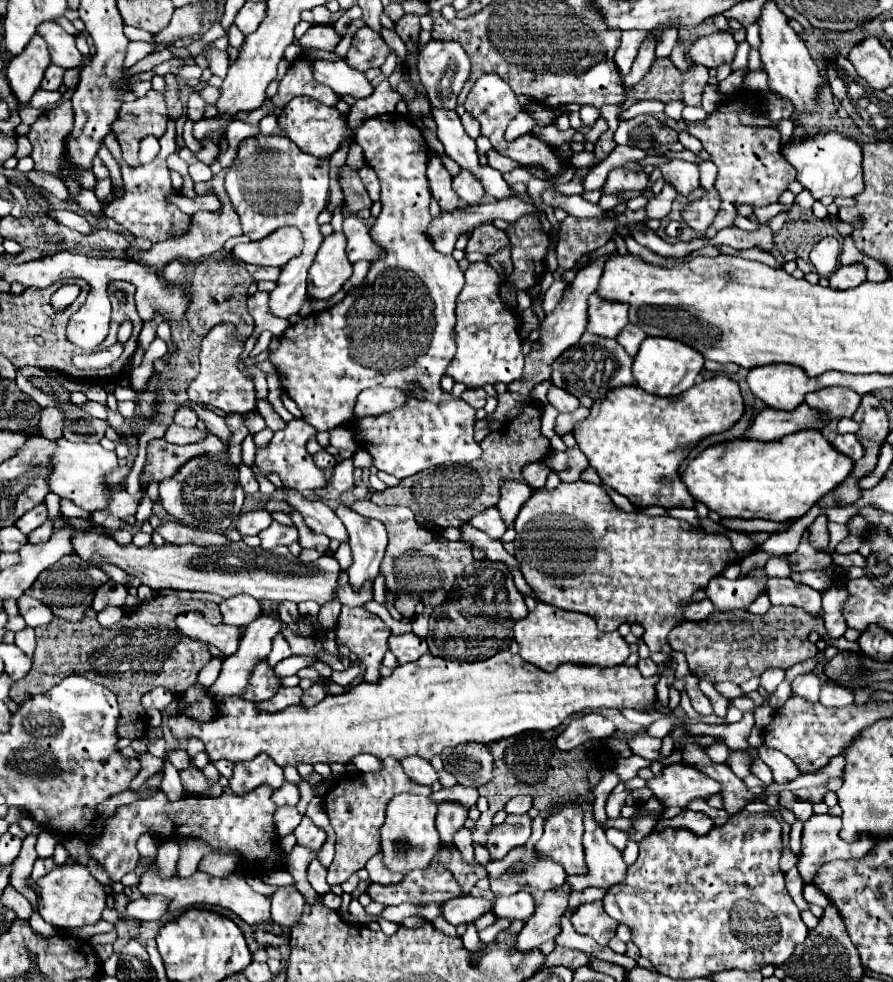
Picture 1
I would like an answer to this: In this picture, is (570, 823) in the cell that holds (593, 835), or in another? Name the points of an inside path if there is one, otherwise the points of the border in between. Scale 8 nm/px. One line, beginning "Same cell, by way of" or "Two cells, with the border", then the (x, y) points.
Two cells, with the border (567, 874), (574, 874), (580, 876), (588, 874), (588, 868), (585, 862), (585, 851), (582, 841), (582, 837), (584, 834), (584, 811)

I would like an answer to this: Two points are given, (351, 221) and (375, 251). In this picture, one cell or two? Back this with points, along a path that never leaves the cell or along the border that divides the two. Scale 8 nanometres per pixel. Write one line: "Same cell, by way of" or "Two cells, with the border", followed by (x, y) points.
Same cell, by way of (358, 240)

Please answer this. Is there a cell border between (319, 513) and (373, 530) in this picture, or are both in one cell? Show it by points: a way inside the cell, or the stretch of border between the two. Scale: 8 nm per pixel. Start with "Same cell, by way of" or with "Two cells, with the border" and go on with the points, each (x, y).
Two cells, with the border (335, 511), (336, 515), (340, 518), (340, 521), (342, 521), (344, 527), (346, 528), (347, 534), (349, 535), (348, 541)

